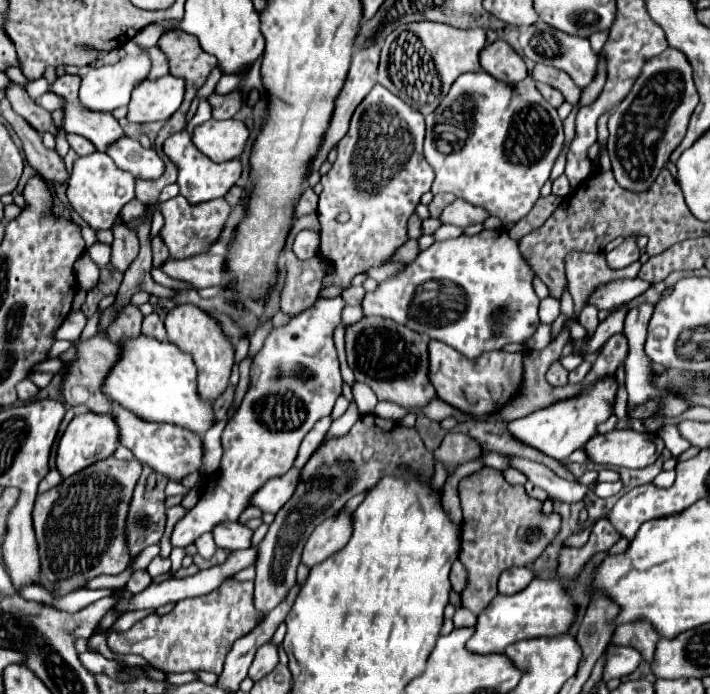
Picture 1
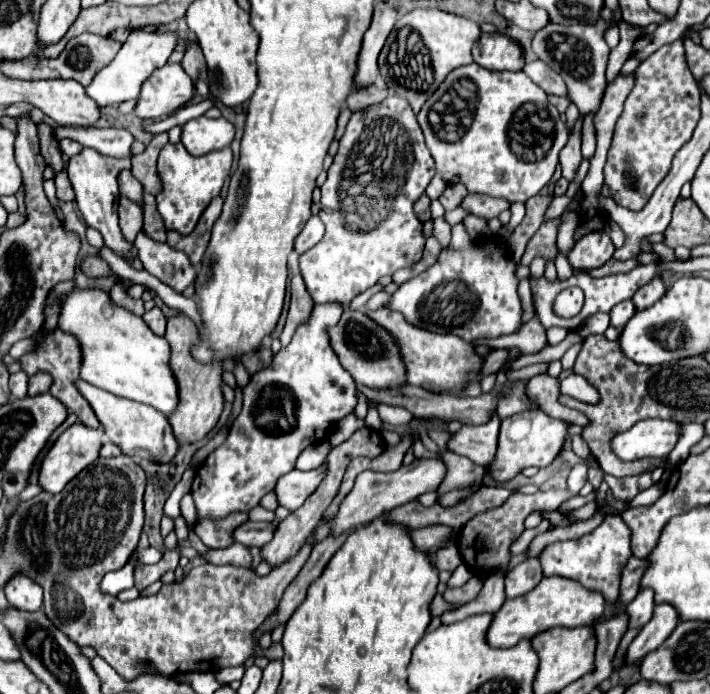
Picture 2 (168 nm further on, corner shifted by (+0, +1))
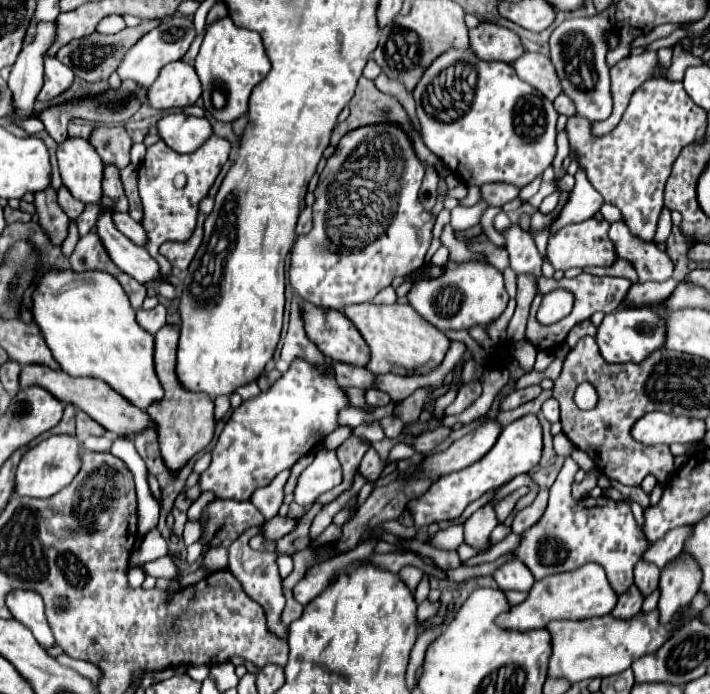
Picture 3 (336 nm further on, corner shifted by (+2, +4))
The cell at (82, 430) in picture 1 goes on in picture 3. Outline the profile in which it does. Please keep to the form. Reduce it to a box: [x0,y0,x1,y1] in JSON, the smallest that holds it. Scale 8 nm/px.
[16,435,80,497]

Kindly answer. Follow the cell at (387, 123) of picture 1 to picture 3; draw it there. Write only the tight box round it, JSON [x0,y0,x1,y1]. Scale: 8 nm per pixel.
[290,121,434,311]

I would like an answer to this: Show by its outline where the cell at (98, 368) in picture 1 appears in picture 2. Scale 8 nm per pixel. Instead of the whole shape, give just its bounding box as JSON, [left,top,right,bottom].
[20,328,100,428]

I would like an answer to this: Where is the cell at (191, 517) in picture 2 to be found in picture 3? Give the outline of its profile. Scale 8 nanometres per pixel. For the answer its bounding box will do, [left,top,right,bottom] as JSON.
[183,521,200,546]

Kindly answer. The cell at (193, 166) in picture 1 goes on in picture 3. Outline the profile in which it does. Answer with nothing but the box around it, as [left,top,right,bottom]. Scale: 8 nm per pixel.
[138,135,230,288]

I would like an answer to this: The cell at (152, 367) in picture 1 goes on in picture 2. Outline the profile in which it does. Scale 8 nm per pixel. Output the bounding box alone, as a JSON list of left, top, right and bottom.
[58,288,178,414]

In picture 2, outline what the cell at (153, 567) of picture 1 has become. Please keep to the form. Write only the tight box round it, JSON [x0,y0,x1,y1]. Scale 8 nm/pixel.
[138,546,162,564]

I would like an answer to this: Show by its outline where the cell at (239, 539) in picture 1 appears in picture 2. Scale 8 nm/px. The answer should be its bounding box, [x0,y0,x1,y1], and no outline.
[234,522,276,548]

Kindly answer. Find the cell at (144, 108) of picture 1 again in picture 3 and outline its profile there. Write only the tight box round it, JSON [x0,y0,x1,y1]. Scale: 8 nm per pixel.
[146,61,202,109]

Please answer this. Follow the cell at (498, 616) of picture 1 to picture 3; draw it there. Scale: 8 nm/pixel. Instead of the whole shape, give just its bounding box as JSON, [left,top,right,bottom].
[496,565,618,631]

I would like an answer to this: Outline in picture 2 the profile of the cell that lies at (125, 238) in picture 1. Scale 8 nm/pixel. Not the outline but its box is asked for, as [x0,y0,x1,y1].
[118,196,142,242]

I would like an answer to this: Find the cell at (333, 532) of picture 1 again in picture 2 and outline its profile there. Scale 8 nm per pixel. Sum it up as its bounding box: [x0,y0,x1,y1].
[328,458,446,536]

